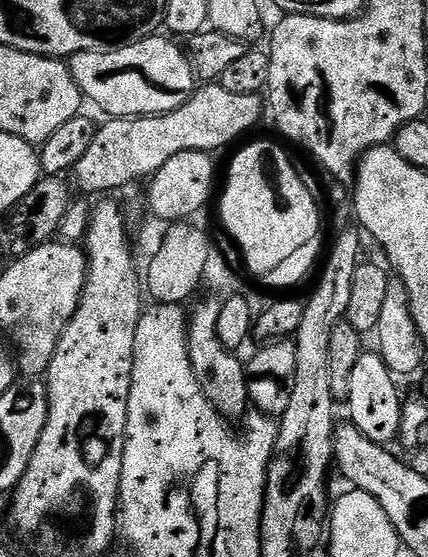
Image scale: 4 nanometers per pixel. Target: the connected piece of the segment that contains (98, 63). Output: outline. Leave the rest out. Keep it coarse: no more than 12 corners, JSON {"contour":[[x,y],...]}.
{"contour":[[156,34],[73,54],[73,82],[111,118],[194,95],[190,56]]}

